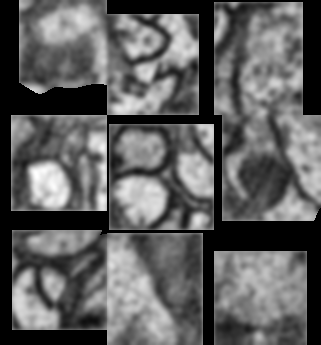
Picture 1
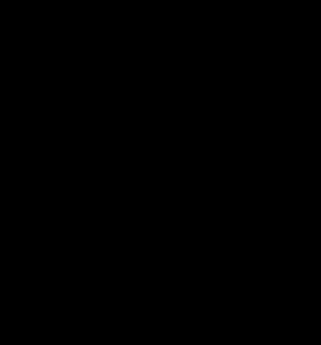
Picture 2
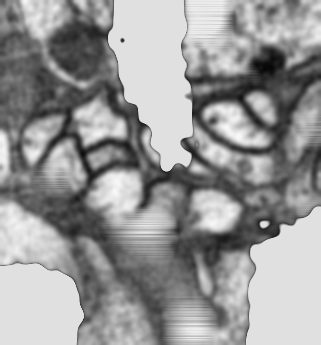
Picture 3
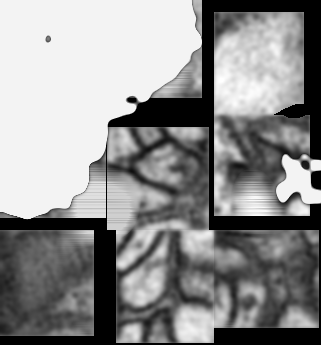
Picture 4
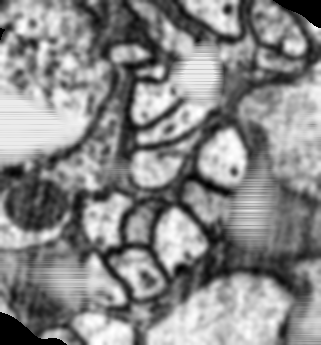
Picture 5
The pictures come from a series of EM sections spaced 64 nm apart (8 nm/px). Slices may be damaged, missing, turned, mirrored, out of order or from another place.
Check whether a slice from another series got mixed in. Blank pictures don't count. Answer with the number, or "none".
none

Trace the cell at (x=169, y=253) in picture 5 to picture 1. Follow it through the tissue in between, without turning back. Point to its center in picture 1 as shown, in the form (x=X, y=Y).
(x=144, y=198)

